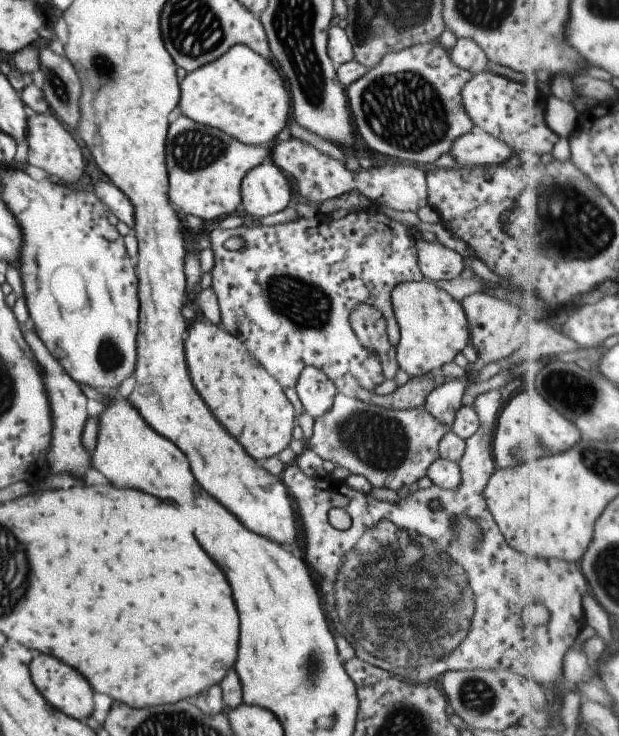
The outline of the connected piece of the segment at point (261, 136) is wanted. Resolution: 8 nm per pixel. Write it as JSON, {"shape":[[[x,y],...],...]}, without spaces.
{"shape":[[[241,44],[231,46],[231,49],[219,56],[217,60],[186,73],[185,78],[178,84],[178,92],[177,104],[179,104],[181,116],[189,118],[195,124],[215,128],[231,138],[241,140],[243,144],[270,146],[276,140],[277,134],[289,123],[290,96],[275,62],[261,58],[251,48]]]}

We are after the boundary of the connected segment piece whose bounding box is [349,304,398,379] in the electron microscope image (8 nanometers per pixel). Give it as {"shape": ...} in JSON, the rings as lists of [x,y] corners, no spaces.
{"shape":[[[359,304],[349,312],[349,328],[359,344],[367,348],[380,364],[385,379],[394,379],[398,370],[396,355],[386,336],[383,316],[369,304]]]}

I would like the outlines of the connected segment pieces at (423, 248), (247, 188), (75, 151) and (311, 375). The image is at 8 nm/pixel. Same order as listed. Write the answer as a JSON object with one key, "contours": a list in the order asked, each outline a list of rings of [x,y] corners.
{"contours":[[[[418,236],[415,239],[415,256],[417,256],[417,268],[421,275],[428,281],[449,281],[459,278],[465,268],[463,259],[455,250],[449,250],[433,240],[425,242]]],[[[269,159],[247,170],[241,178],[241,205],[251,217],[270,216],[284,210],[290,196],[285,176]]],[[[50,111],[31,114],[25,122],[25,144],[27,145],[27,164],[39,168],[63,186],[77,186],[84,176],[83,158],[77,142],[63,129],[59,120]]],[[[305,366],[294,386],[303,411],[314,420],[332,406],[336,394],[333,382],[313,366]]]]}

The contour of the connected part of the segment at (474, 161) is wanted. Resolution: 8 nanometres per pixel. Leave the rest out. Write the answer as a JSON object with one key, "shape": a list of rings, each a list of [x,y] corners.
{"shape":[[[478,128],[457,138],[448,153],[458,167],[506,165],[514,155],[509,144],[489,136]]]}

